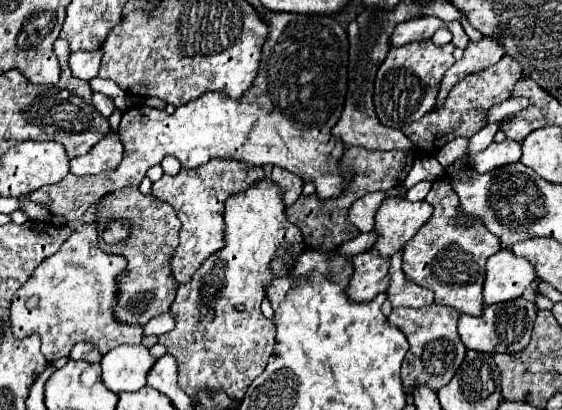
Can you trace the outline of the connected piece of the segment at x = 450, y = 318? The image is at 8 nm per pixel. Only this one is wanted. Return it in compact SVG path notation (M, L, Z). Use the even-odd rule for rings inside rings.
M426 305L420 309L410 309L410 307L396 307L392 309L388 323L400 327L400 331L406 335L410 349L402 361L402 385L408 391L412 391L412 387L416 385L428 385L432 389L440 389L444 385L450 383L450 379L454 377L456 369L460 367L464 355L466 355L466 347L464 343L460 343L456 325L458 325L458 317L460 313L452 307L442 307L442 305Z

